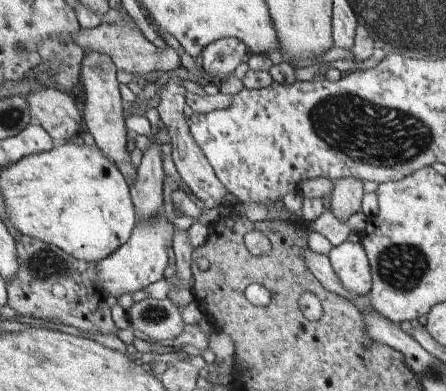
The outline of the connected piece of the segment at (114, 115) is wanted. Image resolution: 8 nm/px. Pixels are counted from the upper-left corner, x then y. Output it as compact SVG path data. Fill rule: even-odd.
M87 50L84 52L82 66L80 67L79 90L86 93L85 106L83 106L82 119L83 127L88 130L99 148L111 161L115 163L118 170L129 183L136 178L136 170L131 165L131 150L126 147L129 136L123 117L125 102L119 93L119 82L116 76L117 67L109 55L97 50Z

